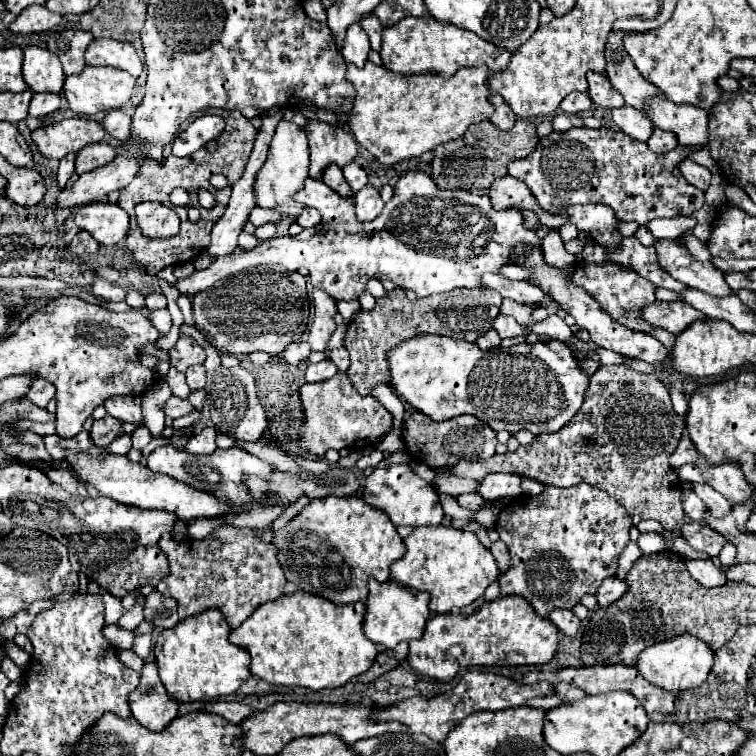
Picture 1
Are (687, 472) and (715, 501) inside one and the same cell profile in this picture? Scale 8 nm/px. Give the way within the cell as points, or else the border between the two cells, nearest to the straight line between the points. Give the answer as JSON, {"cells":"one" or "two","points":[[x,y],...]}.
{"cells":"two","points":[[693,483],[709,484],[733,505]]}

